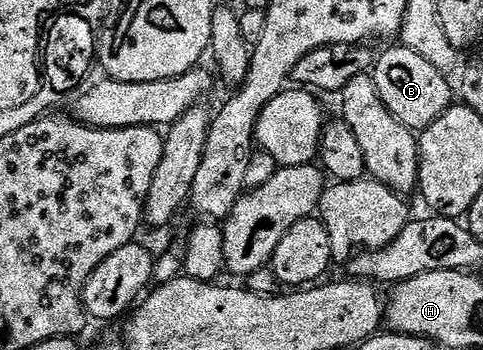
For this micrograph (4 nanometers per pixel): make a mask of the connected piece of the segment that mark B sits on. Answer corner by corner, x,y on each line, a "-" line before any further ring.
403,47
388,49
374,61
374,76
378,95
406,128
423,131
439,119
454,104
454,85
447,81
445,70
434,67
414,51

